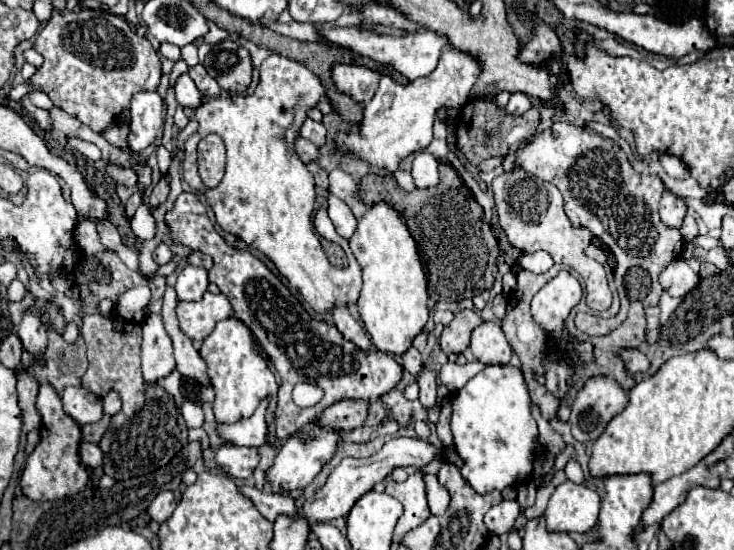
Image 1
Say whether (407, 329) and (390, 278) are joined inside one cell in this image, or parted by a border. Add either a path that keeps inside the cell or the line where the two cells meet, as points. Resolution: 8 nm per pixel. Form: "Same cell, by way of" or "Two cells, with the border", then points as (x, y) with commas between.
Same cell, by way of (392, 305)

